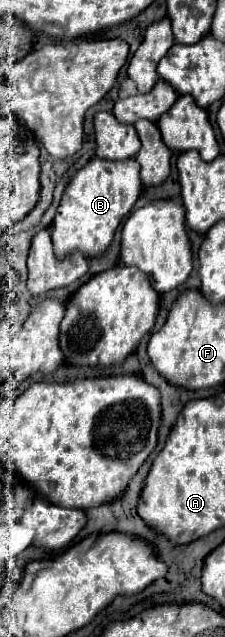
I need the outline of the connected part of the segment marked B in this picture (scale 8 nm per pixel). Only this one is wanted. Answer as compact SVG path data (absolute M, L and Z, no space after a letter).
M92 158L76 176L70 180L64 190L62 202L56 210L56 216L50 226L54 254L58 258L68 256L78 250L86 258L100 256L108 250L118 224L130 214L134 202L143 190L140 182L140 166L134 158L128 160L100 160Z

